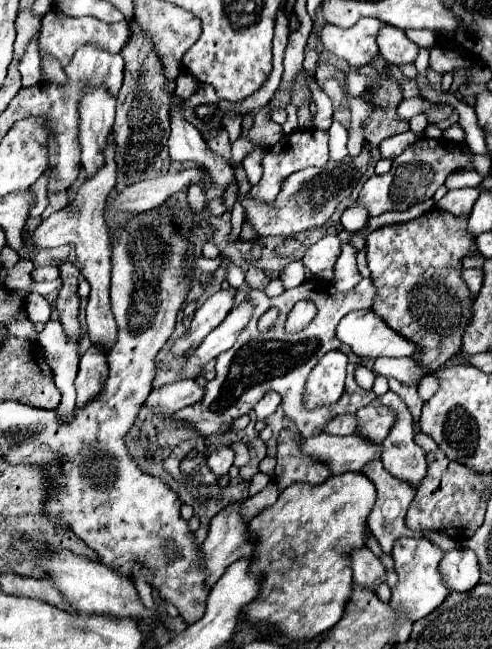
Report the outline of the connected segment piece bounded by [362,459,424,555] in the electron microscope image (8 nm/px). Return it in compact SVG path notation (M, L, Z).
M376 459L376 463L368 463L368 467L364 467L362 473L372 479L372 483L376 485L376 491L378 491L378 499L376 499L376 505L374 505L370 517L368 517L368 525L370 525L372 535L374 535L376 541L380 543L382 551L384 551L386 555L390 555L394 541L400 539L400 537L424 537L424 531L412 531L412 529L408 529L406 523L404 523L406 511L408 511L410 502L414 498L416 491L414 491L410 485L406 485L404 481L400 481L400 479L388 475L388 471L384 471L380 459Z

